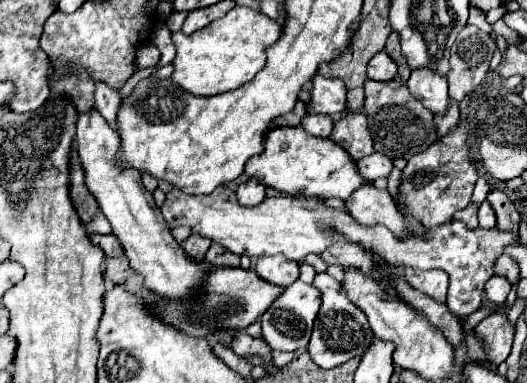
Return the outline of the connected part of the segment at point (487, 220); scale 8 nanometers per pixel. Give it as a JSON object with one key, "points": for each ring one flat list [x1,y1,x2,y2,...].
{"points":[[488,200,482,202,482,206,478,210,478,220,480,220,482,228,494,228,496,226,496,214,494,214,494,210,492,210]]}

